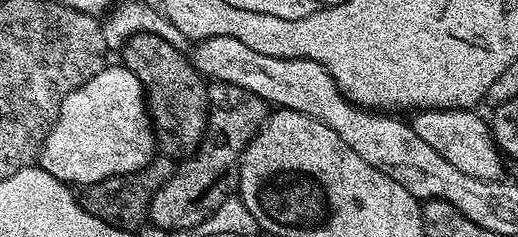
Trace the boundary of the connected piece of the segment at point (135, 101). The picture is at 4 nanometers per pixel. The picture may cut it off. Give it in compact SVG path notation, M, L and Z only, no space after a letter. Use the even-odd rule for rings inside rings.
M107 66L99 74L95 74L83 86L79 86L67 98L63 98L57 121L49 127L44 142L41 143L39 167L47 170L55 178L70 186L98 184L112 176L131 174L143 166L147 166L155 156L155 141L149 113L145 89L141 80L124 66Z

